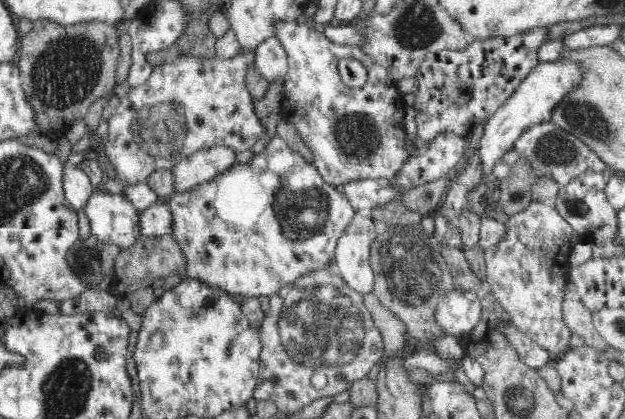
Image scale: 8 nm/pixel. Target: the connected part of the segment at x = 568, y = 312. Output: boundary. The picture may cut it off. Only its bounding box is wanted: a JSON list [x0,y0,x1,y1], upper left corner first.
[563,276,609,352]

